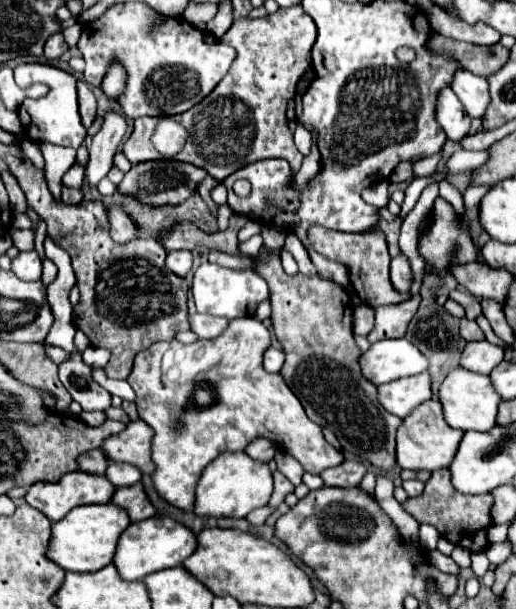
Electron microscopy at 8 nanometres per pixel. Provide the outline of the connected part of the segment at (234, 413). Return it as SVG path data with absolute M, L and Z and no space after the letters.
M255 317L233 319L225 333L213 341L195 341L183 345L177 339L165 343L153 343L149 349L141 351L135 357L133 371L129 375L129 385L137 393L137 411L139 417L153 427L153 461L157 465L153 473L153 483L159 495L171 505L193 511L195 503L195 485L203 469L223 451L243 451L249 441L265 437L275 441L283 451L289 451L307 473L319 475L323 469L337 467L343 461L341 451L329 445L321 433L321 427L313 423L299 399L285 385L281 375L267 373L263 369L263 351L271 345L271 335L267 327Z

